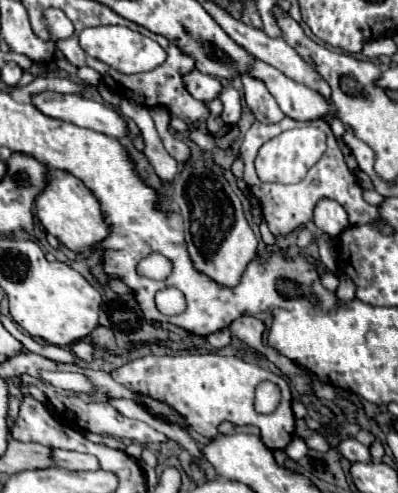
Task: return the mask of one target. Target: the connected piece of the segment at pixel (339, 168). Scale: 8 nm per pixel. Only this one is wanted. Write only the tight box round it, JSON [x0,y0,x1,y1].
[239,118,381,236]

